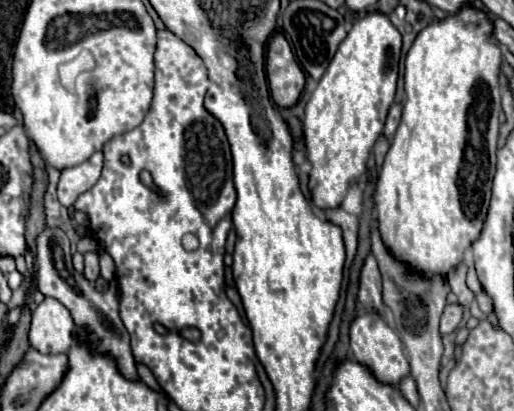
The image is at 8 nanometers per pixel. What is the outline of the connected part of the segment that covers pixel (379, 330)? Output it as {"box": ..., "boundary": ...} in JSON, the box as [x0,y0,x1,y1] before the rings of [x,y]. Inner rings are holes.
{"box":[351,312,409,386],"boundary":[[[365,312],[357,316],[351,324],[351,358],[363,366],[367,366],[373,376],[385,384],[399,386],[399,382],[409,376],[409,362],[403,352],[401,340],[397,334],[381,320],[377,312]]]}

